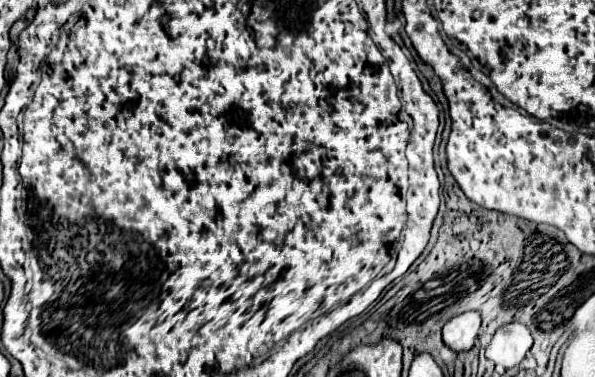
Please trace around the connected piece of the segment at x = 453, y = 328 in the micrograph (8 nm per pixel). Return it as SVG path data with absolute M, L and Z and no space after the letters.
M477 312L459 314L443 326L443 342L453 352L471 350L479 336L479 328L481 328L481 316Z

